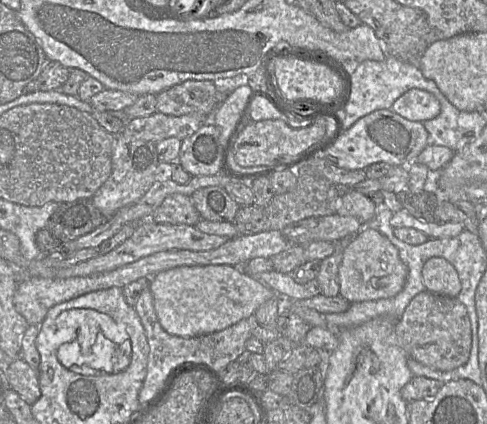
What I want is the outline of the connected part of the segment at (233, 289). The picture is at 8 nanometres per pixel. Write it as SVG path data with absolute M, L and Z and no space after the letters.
M231 265L179 266L162 271L149 279L154 308L161 326L172 335L190 338L223 330L255 311L278 294L241 267Z

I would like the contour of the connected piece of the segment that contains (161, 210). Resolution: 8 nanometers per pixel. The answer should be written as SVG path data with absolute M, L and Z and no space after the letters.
M174 193L163 200L150 219L158 224L195 226L202 218L190 196Z

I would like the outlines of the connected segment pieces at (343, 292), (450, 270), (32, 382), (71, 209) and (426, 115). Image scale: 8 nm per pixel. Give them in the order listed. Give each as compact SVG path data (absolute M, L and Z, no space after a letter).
M363 226L344 249L338 270L339 295L350 303L392 298L403 289L407 275L396 246L377 229Z
M443 257L429 258L422 269L424 286L430 293L457 297L462 289L454 266Z
M21 357L9 360L4 367L11 389L28 404L34 404L41 396L38 371Z
M92 198L60 203L45 229L63 242L91 233L106 221Z
M413 88L397 98L391 109L410 121L423 122L437 117L441 105L432 93Z

